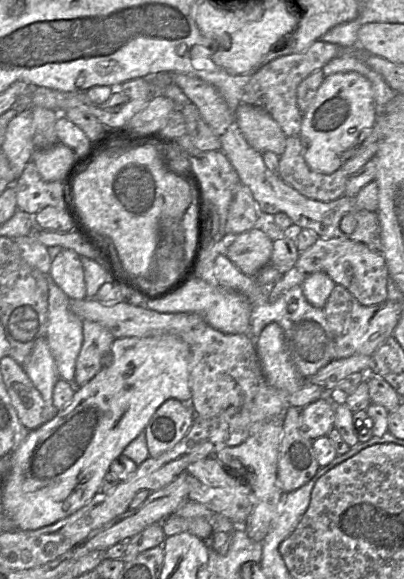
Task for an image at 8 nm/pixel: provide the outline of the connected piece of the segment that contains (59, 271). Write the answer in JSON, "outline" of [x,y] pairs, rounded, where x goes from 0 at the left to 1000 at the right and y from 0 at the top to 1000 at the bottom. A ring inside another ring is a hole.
{"outline":[[[156,430],[126,451],[121,478],[173,518],[215,515],[200,442],[188,435]]]}

